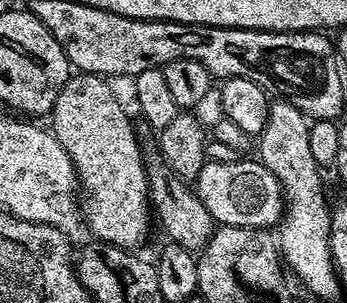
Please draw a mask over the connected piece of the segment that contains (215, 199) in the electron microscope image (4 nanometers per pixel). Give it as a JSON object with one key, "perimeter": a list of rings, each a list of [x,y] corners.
{"perimeter":[[[241,158],[238,162],[208,160],[195,178],[194,187],[217,225],[271,229],[281,223],[286,207],[284,192],[280,189],[278,178],[270,174],[259,159]]]}

